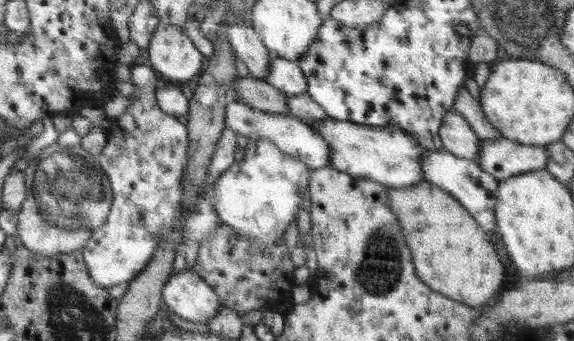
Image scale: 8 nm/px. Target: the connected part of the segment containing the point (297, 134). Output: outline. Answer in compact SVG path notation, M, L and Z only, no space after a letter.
M230 101L226 106L225 115L225 126L238 135L244 135L248 140L257 139L257 137L267 139L274 143L280 151L291 155L294 159L299 159L302 163L306 163L312 170L328 166L329 147L327 140L318 131L315 131L314 127L294 116L255 110L240 101Z

